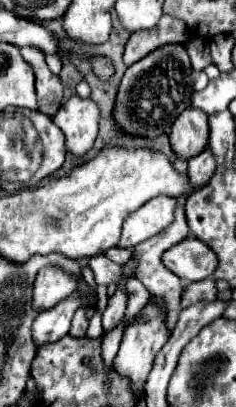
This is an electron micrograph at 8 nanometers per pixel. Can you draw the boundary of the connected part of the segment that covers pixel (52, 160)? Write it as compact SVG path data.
M26 111L26 117L34 123L38 135L40 135L40 141L44 145L42 165L34 175L34 185L36 185L44 177L52 175L56 169L62 167L64 157L66 157L66 147L64 147L62 131L52 123L52 119L48 115L42 115L40 111Z

